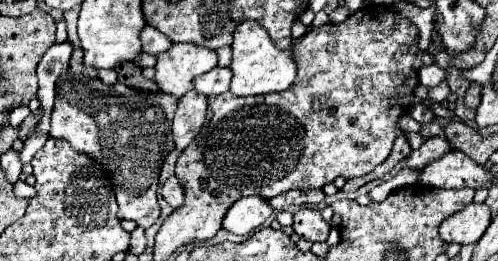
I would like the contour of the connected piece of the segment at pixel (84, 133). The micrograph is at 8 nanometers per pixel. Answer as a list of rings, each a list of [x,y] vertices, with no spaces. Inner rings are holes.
[[[66,72],[56,82],[56,104],[52,110],[50,136],[68,140],[76,152],[100,164],[116,190],[116,200],[120,206],[118,218],[128,218],[128,220],[134,220],[138,226],[148,228],[160,216],[160,206],[156,200],[158,174],[160,174],[160,166],[164,164],[164,158],[174,150],[172,120],[178,104],[180,104],[180,98],[164,92],[142,92],[138,88],[130,88],[124,84],[114,84],[110,88],[98,78],[92,80],[82,74]]]

